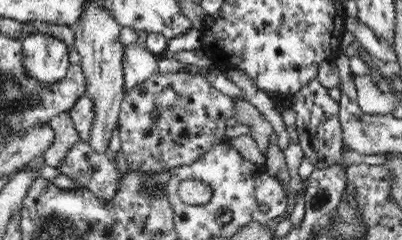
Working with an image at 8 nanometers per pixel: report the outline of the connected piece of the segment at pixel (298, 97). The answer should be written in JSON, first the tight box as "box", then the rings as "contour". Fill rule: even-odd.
{"box":[290,79,350,174],"contour":[[[318,79],[311,80],[303,86],[295,95],[290,105],[296,112],[296,128],[299,136],[299,145],[304,151],[305,157],[315,167],[329,167],[333,164],[340,164],[344,167],[344,174],[348,164],[342,161],[342,149],[350,150],[342,140],[342,127],[338,121],[339,102],[334,101],[328,95],[328,89],[320,85]]]}

